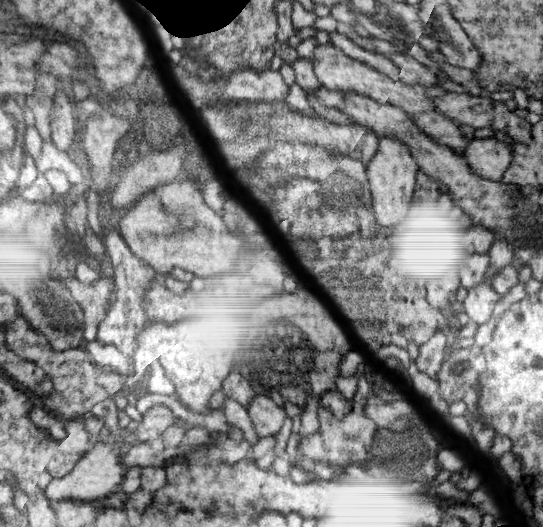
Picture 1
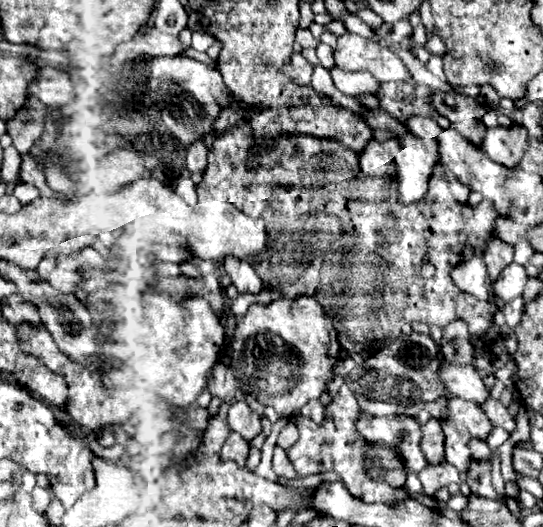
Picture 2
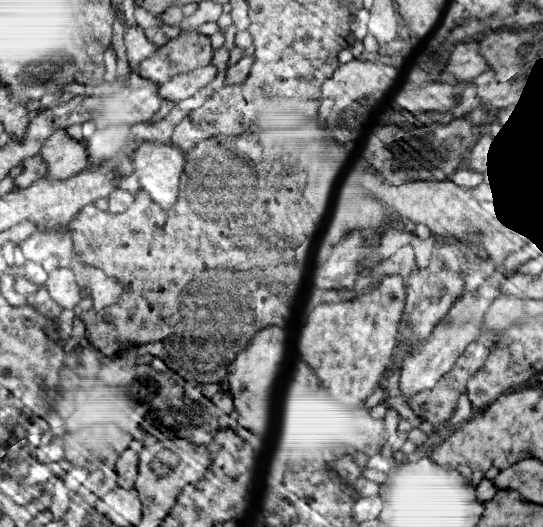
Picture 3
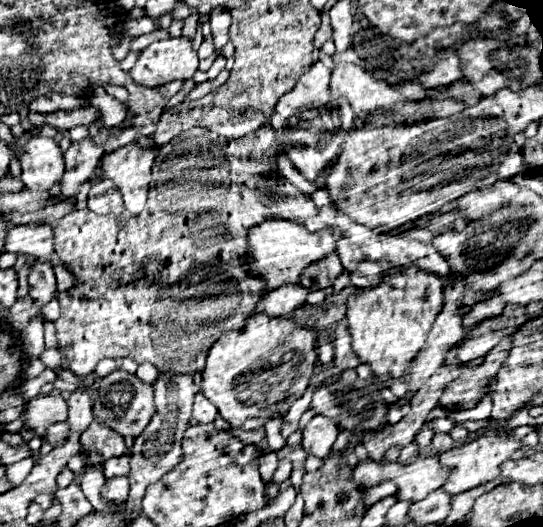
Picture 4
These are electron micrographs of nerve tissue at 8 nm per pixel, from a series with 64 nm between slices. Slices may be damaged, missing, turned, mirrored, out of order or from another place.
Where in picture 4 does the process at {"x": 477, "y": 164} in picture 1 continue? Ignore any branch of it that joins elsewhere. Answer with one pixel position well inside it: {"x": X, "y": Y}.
{"x": 41, "y": 163}

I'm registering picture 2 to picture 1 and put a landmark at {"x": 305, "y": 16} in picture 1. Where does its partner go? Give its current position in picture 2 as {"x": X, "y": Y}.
{"x": 328, "y": 6}

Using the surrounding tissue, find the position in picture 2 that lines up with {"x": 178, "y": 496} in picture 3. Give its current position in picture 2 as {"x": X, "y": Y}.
{"x": 391, "y": 466}

